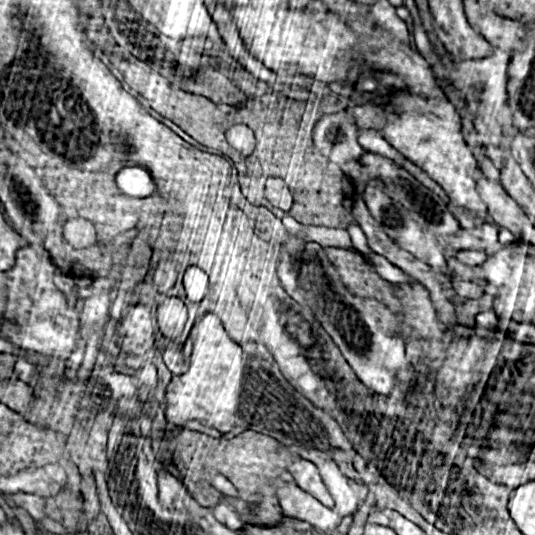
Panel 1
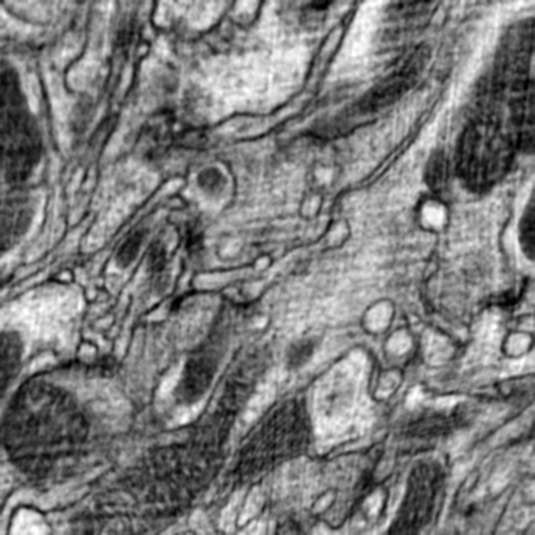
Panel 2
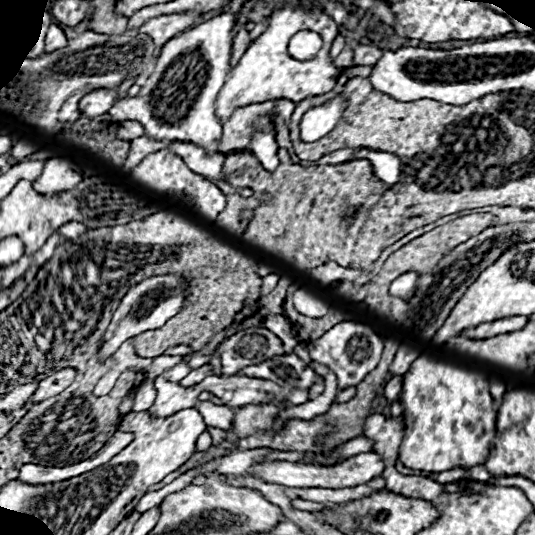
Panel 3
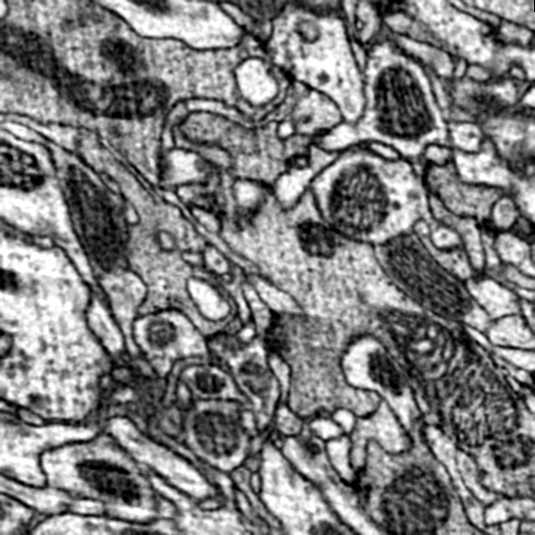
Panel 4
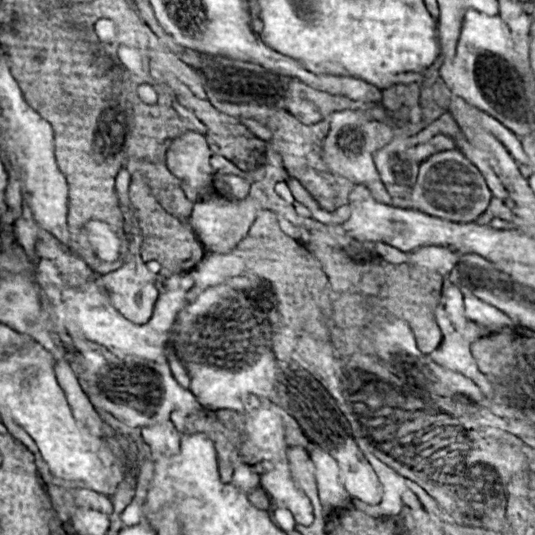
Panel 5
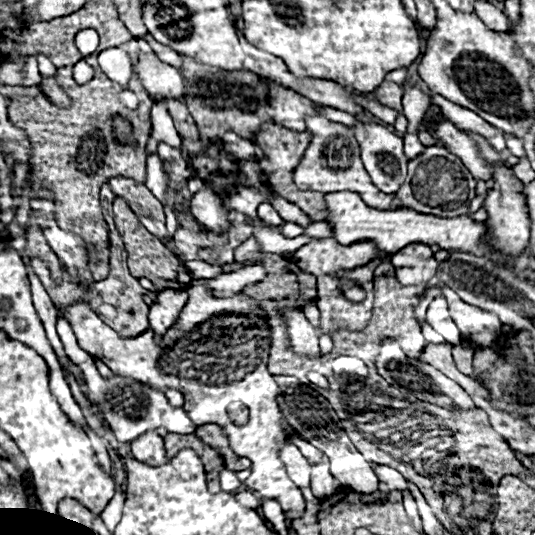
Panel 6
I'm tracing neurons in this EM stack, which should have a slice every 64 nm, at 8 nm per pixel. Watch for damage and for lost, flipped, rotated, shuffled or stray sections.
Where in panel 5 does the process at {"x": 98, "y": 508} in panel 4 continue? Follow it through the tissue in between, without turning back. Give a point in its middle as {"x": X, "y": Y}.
{"x": 520, "y": 28}

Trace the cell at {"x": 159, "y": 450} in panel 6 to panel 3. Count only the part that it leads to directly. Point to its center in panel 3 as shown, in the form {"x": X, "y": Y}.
{"x": 99, "y": 103}

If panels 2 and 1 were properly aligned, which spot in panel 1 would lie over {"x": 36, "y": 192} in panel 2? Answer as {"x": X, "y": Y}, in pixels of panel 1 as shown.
{"x": 528, "y": 143}

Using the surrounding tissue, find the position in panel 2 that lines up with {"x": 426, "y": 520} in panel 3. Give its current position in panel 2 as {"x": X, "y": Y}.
{"x": 93, "y": 56}

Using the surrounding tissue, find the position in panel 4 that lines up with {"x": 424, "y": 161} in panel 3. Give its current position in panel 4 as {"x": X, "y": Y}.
{"x": 149, "y": 97}

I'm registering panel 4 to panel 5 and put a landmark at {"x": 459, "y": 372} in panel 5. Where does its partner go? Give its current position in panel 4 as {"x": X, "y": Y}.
{"x": 401, "y": 433}

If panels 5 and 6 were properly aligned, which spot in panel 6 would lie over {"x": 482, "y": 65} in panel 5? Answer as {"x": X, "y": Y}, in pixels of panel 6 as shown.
{"x": 460, "y": 63}

